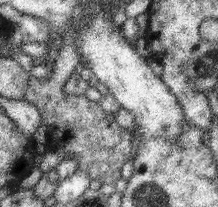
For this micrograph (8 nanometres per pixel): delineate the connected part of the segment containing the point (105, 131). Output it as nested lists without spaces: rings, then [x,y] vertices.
[[[68,30],[63,36],[62,47],[54,60],[53,73],[48,78],[39,80],[32,76],[25,89],[24,99],[34,104],[41,112],[50,134],[50,149],[62,149],[66,158],[77,163],[77,170],[88,175],[90,180],[100,183],[115,184],[121,179],[121,167],[130,160],[135,145],[135,133],[121,128],[115,115],[106,113],[98,102],[86,101],[86,97],[66,96],[62,87],[74,73],[76,65],[82,63],[75,49],[76,30]]]

